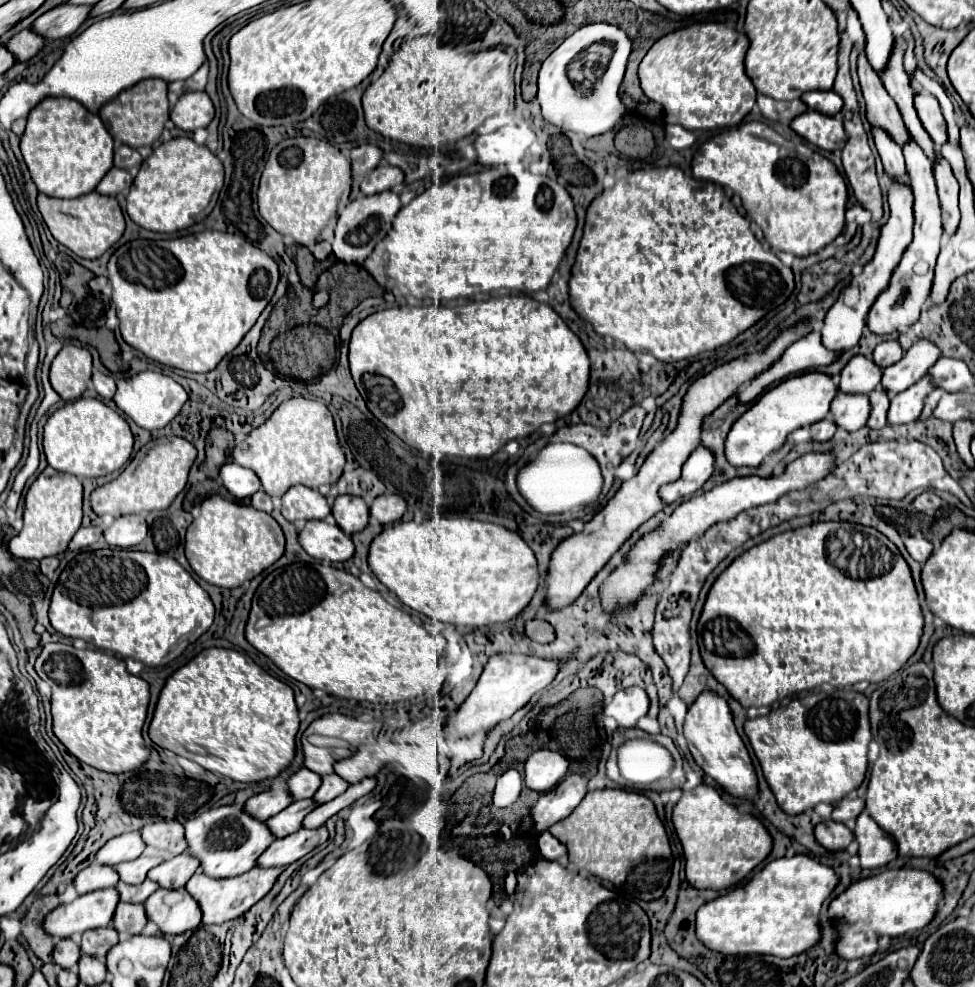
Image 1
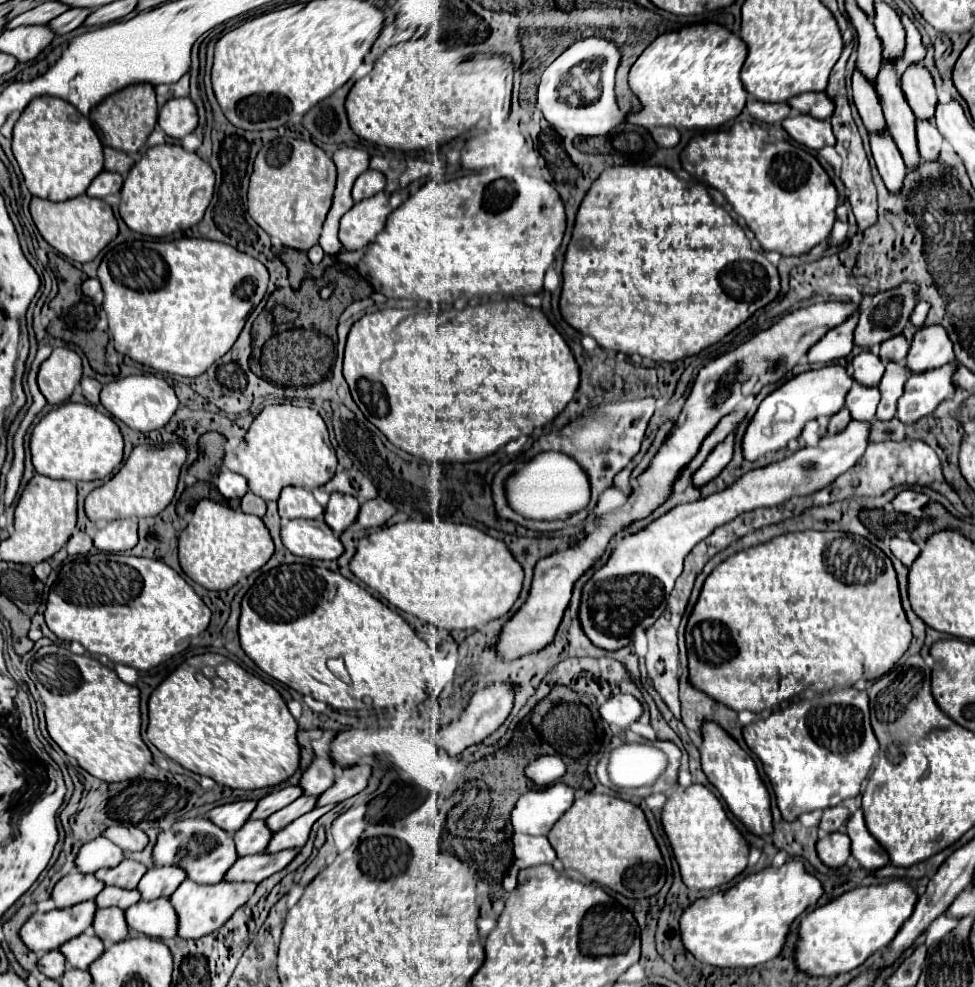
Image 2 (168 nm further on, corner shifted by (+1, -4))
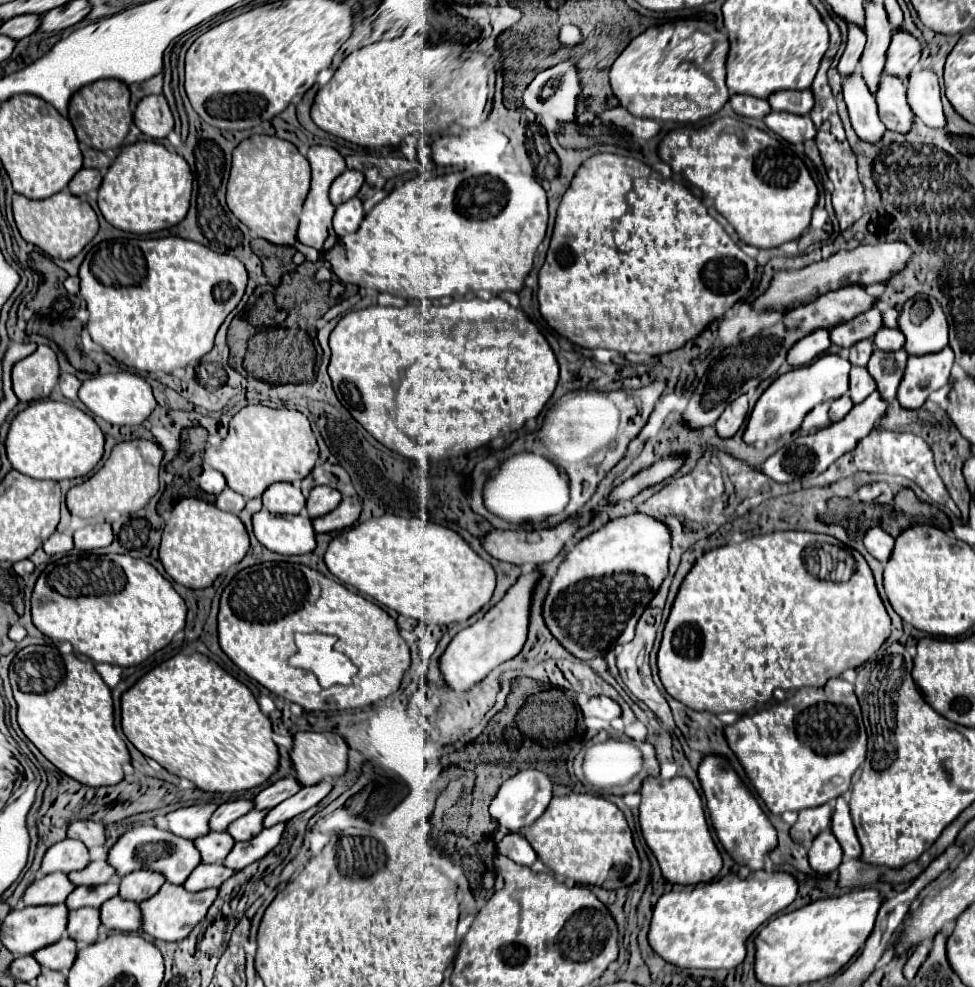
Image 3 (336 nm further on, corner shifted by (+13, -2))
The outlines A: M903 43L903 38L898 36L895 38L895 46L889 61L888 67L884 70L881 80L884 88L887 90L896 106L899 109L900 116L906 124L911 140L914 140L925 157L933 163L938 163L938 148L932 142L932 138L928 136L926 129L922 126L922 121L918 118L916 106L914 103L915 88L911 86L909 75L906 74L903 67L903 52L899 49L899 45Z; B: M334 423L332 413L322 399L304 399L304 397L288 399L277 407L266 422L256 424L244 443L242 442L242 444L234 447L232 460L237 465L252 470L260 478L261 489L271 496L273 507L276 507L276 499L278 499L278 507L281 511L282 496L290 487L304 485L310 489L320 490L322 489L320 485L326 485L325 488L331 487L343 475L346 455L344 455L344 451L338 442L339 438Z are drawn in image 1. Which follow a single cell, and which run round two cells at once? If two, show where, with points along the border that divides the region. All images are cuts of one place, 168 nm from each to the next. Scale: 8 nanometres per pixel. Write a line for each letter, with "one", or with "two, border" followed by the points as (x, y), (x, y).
A: one
B: one

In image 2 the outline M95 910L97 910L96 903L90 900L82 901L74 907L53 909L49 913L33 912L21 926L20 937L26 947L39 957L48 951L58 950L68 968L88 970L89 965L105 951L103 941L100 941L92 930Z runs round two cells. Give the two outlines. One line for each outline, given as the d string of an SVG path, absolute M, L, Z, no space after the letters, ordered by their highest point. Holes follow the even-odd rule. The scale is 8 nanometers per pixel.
M90 900L49 913L33 912L21 926L20 937L40 957L48 951L59 950L60 945L92 928L95 910L96 903Z
M89 928L81 935L60 945L58 951L63 955L68 968L88 970L89 965L105 951L103 944L103 941L95 936L94 930Z

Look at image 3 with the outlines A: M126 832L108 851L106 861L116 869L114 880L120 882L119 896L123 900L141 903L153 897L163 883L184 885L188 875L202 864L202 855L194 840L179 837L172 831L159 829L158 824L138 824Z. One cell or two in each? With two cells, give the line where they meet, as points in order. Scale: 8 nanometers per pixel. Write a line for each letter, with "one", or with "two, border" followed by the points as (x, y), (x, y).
A: two, border (118, 880), (131, 871), (147, 868), (157, 870), (166, 881)

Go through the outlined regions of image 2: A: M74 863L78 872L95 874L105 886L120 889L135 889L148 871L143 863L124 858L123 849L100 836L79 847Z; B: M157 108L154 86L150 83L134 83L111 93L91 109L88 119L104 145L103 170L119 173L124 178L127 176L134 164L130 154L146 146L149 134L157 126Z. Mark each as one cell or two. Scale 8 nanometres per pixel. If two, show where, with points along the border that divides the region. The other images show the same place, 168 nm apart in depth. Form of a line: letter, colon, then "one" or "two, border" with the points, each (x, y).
A: two, border (123, 857), (114, 866), (99, 868), (94, 873)
B: two, border (104, 147), (111, 146), (129, 154)

